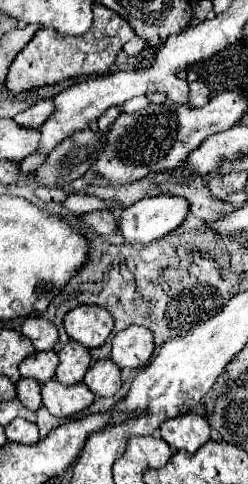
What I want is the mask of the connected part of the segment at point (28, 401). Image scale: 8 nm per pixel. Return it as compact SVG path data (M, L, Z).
M19 379L17 397L29 411L37 411L41 407L41 385L35 379Z

